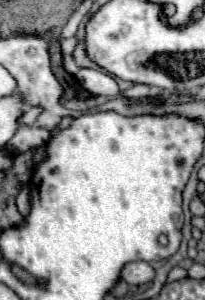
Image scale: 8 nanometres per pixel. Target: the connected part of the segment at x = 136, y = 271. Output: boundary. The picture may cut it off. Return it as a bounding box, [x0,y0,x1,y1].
[122,262,154,284]

